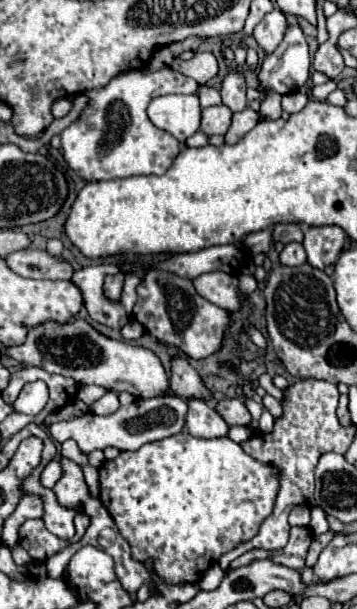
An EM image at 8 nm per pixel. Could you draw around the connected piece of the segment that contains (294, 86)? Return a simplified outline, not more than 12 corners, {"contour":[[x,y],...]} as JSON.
{"contour":[[300,26],[258,70],[258,90],[290,94],[310,78],[310,54]]}

